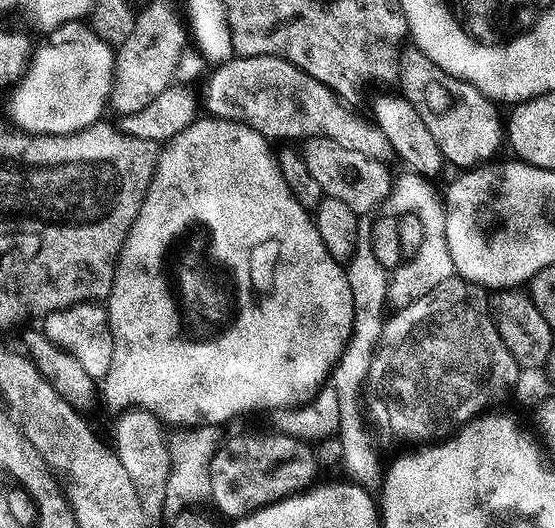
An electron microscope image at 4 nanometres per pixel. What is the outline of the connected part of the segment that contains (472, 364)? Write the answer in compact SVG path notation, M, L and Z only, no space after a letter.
M449 279L425 297L398 309L394 315L383 325L367 375L365 406L376 429L384 428L399 440L439 442L458 432L476 416L484 415L490 404L497 403L506 392L508 395L514 389L520 366L513 354L509 354L509 346L501 342L491 310L491 296L483 285Z

